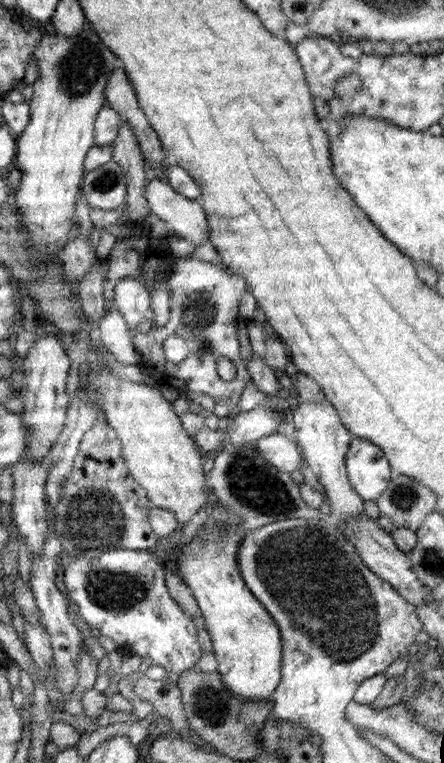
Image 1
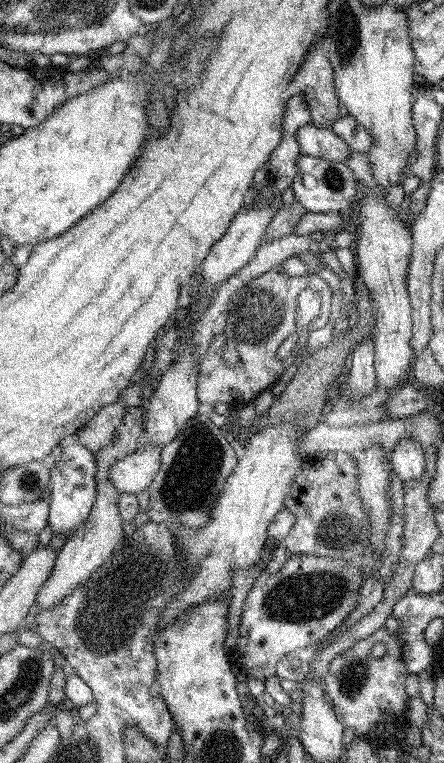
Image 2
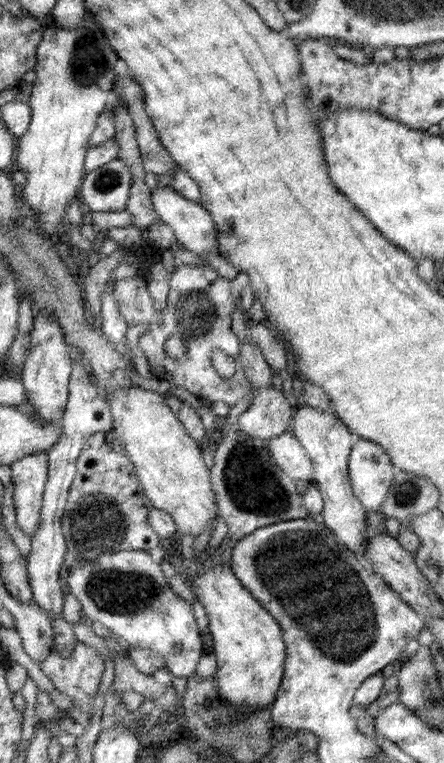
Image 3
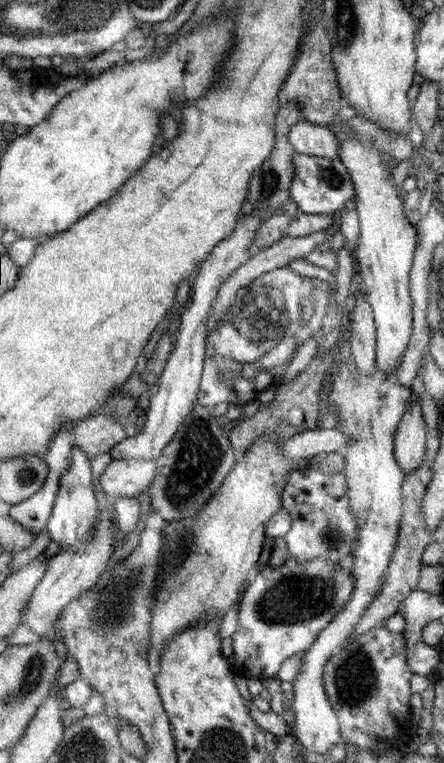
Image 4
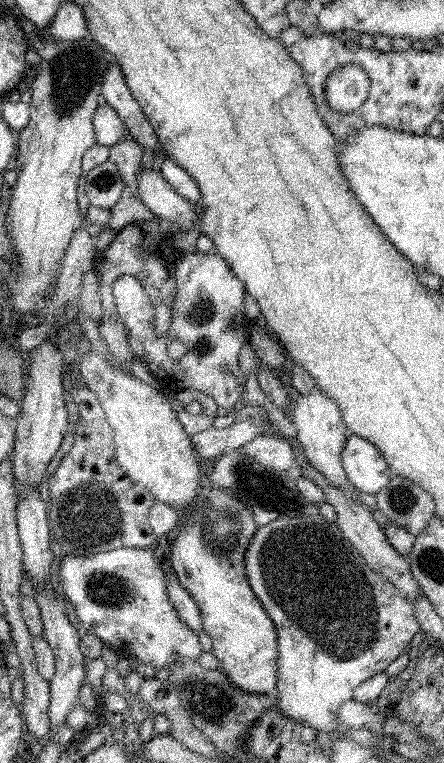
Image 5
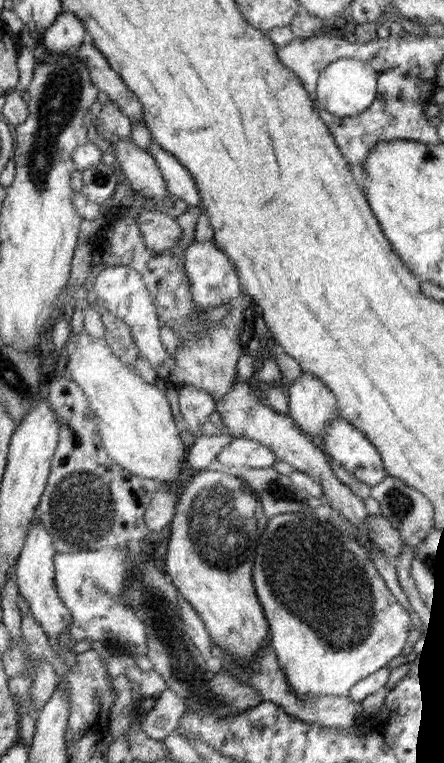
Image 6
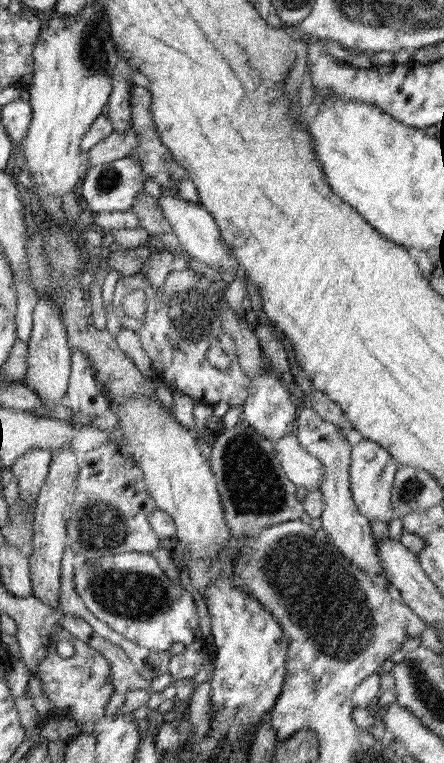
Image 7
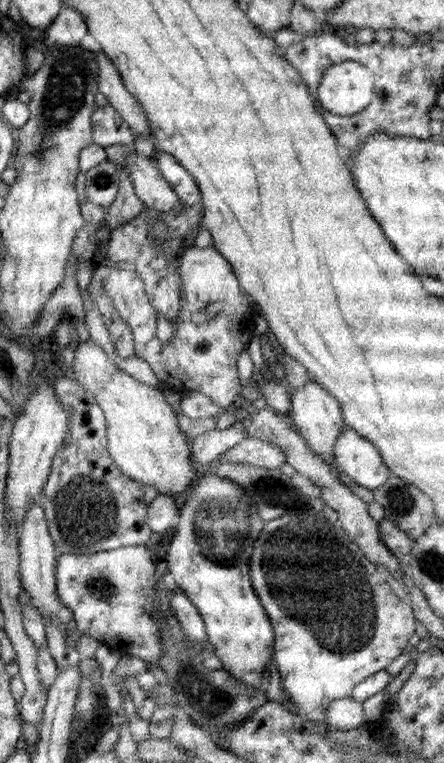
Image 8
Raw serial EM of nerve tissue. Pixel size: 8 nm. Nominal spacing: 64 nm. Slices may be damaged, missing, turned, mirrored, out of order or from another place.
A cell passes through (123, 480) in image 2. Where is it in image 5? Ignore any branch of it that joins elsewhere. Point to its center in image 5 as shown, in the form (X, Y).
(271, 451)

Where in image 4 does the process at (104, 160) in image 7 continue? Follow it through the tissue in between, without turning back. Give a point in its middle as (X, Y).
(311, 140)

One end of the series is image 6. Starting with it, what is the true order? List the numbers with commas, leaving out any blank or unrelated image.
6, 8, 5, 1, 3, 7, 2, 4

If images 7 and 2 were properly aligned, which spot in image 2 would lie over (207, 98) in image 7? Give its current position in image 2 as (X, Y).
(236, 98)

